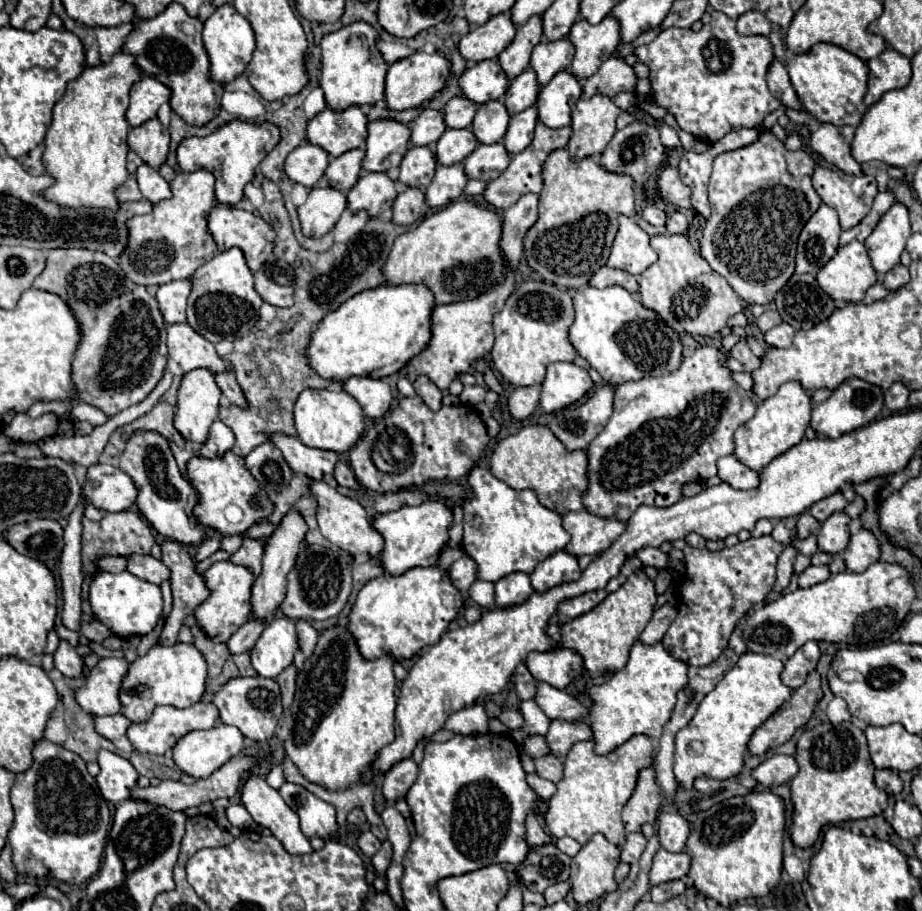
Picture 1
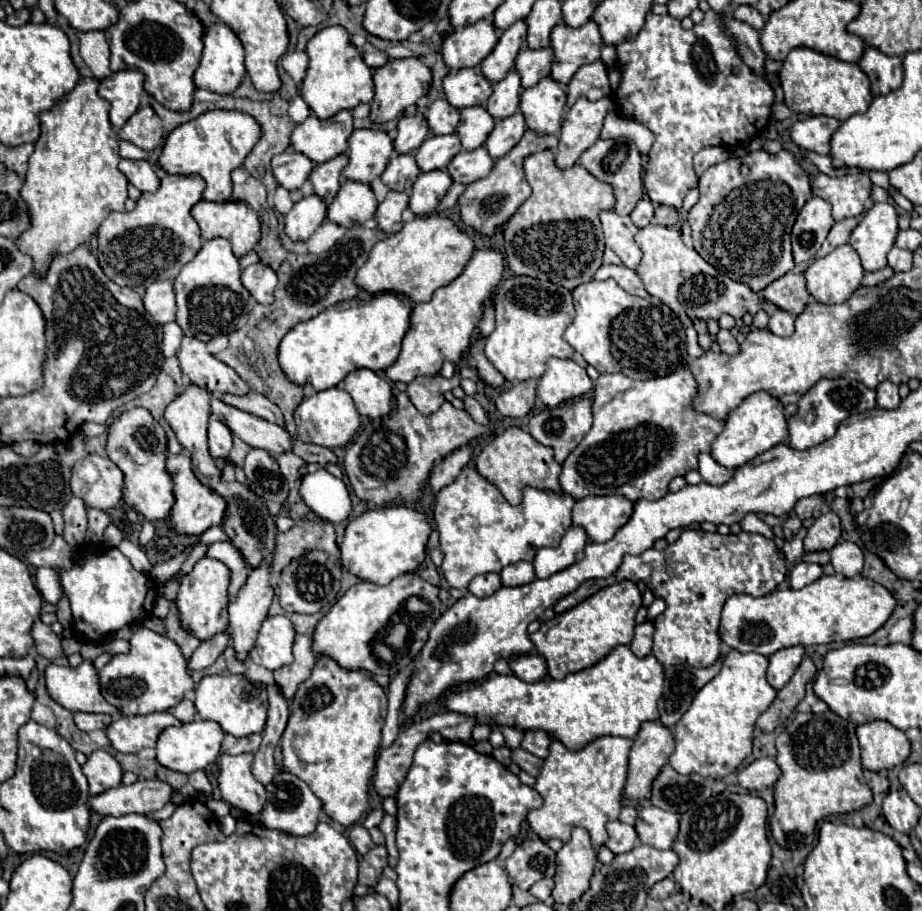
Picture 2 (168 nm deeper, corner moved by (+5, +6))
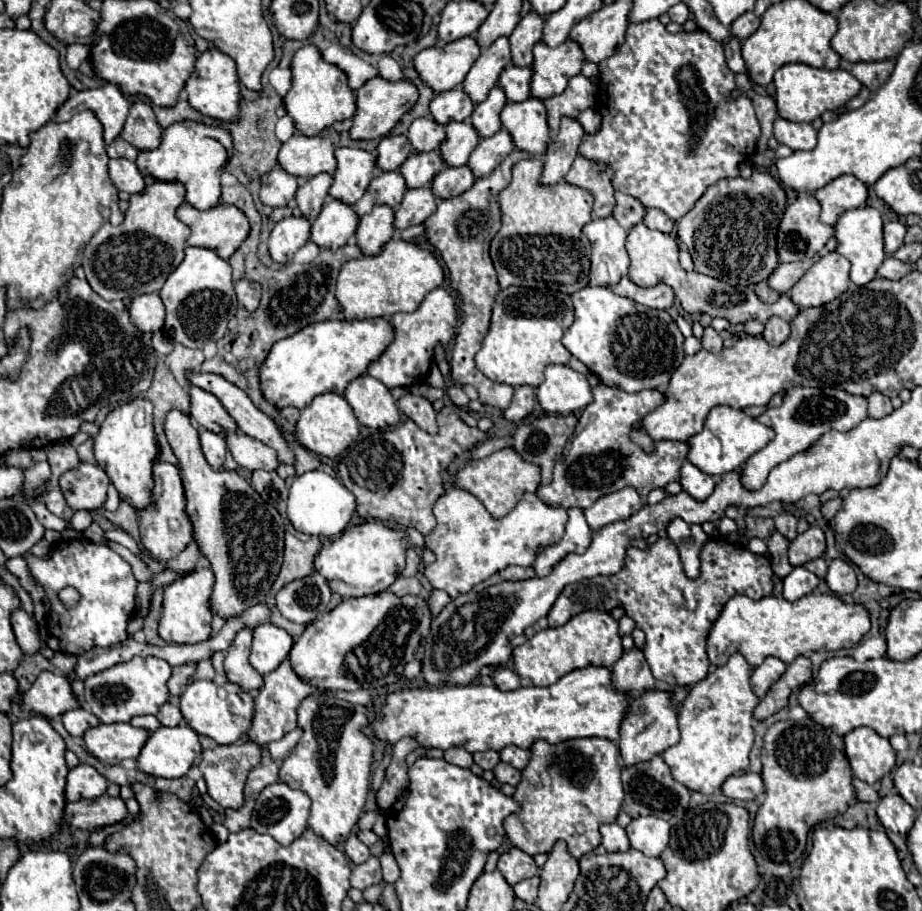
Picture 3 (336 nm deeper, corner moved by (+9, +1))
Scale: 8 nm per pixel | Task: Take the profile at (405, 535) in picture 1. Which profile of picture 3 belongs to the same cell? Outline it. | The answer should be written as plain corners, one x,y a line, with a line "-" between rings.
366,521
362,525
348,527
342,537
322,547
314,559
314,569
340,597
382,593
396,581
402,567
406,565
406,547
406,533
402,529
388,529
380,521

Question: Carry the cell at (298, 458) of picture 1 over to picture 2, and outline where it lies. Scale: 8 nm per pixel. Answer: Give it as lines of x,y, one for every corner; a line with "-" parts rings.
212,398
212,412
220,414
234,436
242,438
250,446
268,450
270,454
284,454
294,448
294,438
278,424
266,422
254,414
226,406
222,400

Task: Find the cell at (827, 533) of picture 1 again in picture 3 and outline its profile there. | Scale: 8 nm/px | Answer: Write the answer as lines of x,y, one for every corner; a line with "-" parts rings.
810,527
802,535
798,535
788,547
788,561
792,567
804,565
812,559
818,559
826,549
824,533
818,527

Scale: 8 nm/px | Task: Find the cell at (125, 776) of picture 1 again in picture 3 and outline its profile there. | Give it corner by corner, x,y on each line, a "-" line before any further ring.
78,765
68,771
66,777
66,801
80,801
80,799
96,799
106,793
106,779
90,765

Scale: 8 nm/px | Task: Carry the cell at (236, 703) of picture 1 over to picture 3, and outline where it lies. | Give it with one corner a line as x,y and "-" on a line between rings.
192,681
186,691
180,695
180,711
190,729
198,735
206,735
220,745
230,745
242,739
252,725
254,701
248,693
244,693
238,685
226,683
222,687
214,685
212,681

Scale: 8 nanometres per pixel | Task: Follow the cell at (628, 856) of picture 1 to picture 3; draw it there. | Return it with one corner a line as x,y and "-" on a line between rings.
618,823
602,825
602,827
600,827
600,835
602,835
602,845
606,847
608,853
614,853
614,851
628,851
628,849
630,849
626,831
624,831

